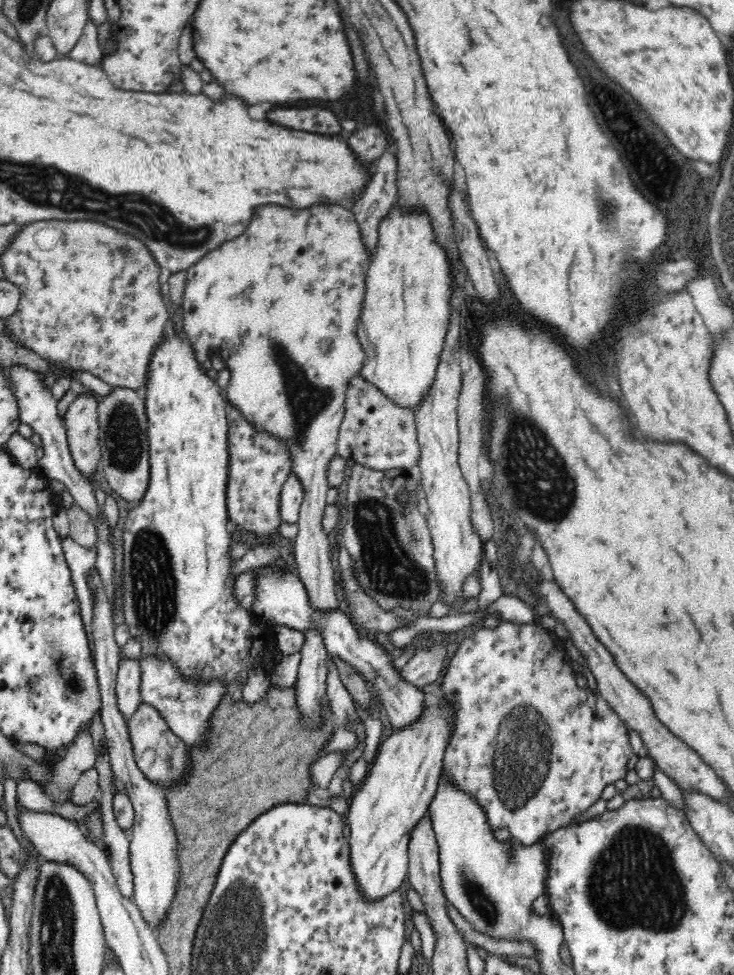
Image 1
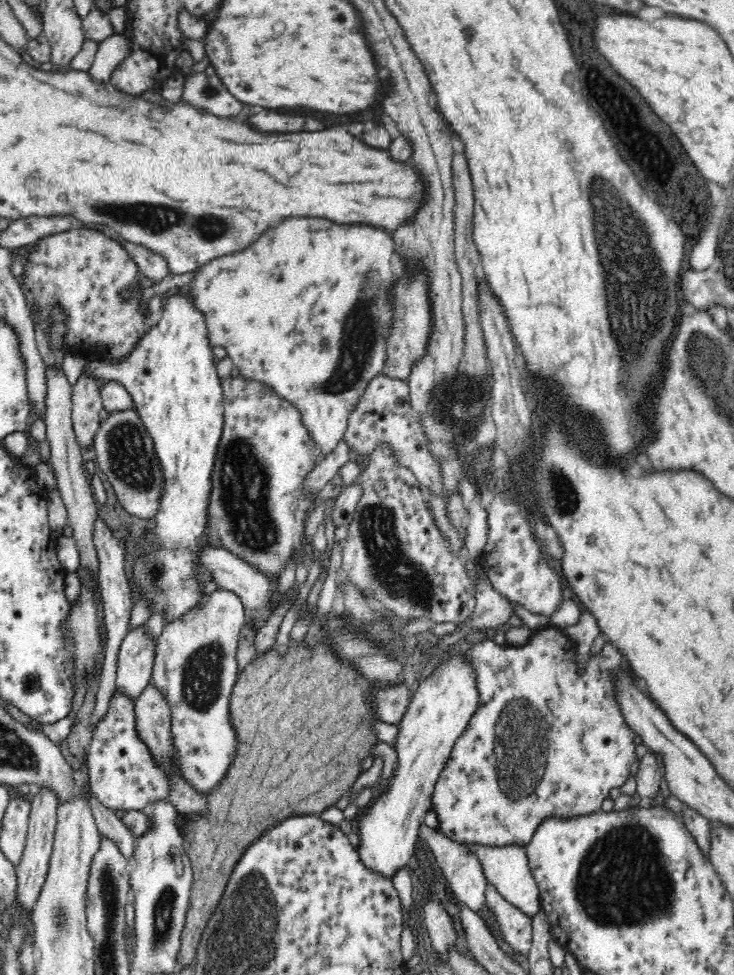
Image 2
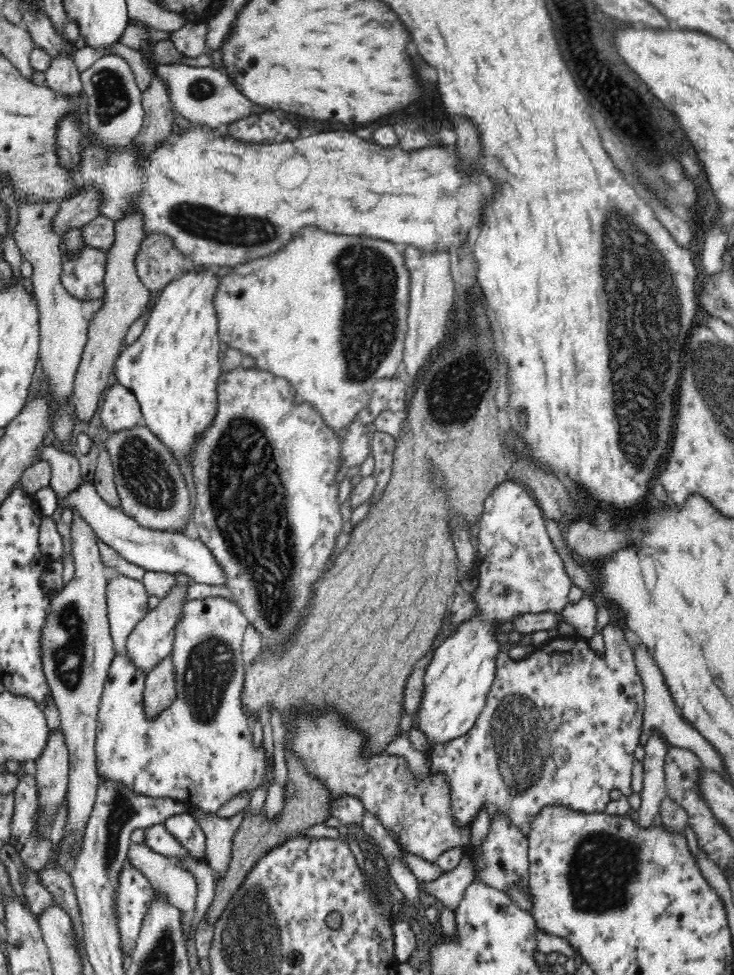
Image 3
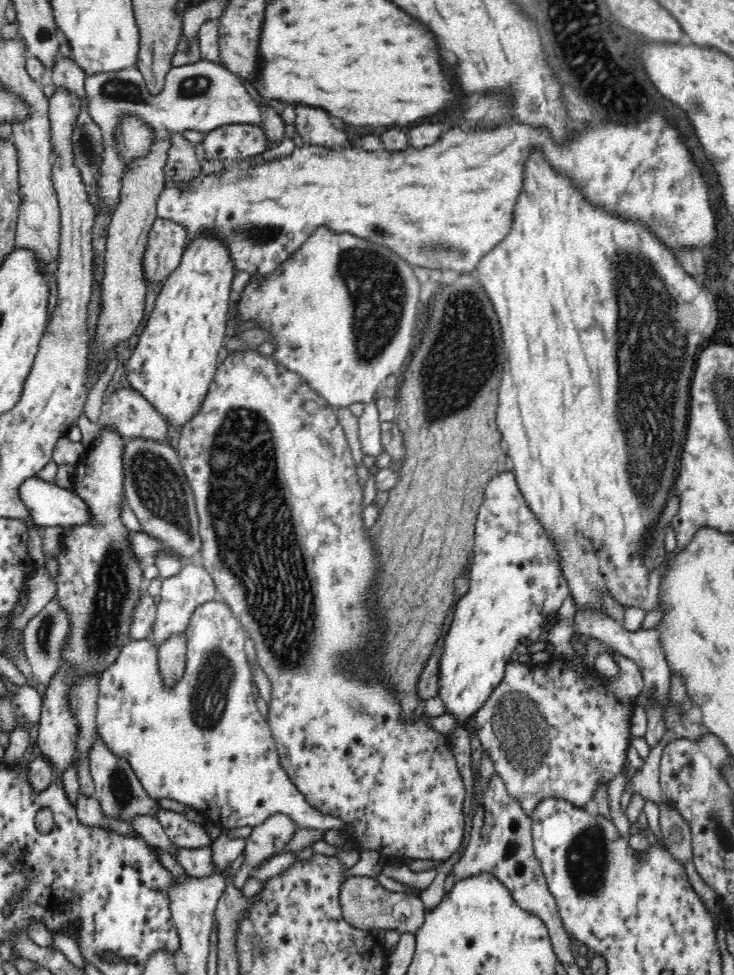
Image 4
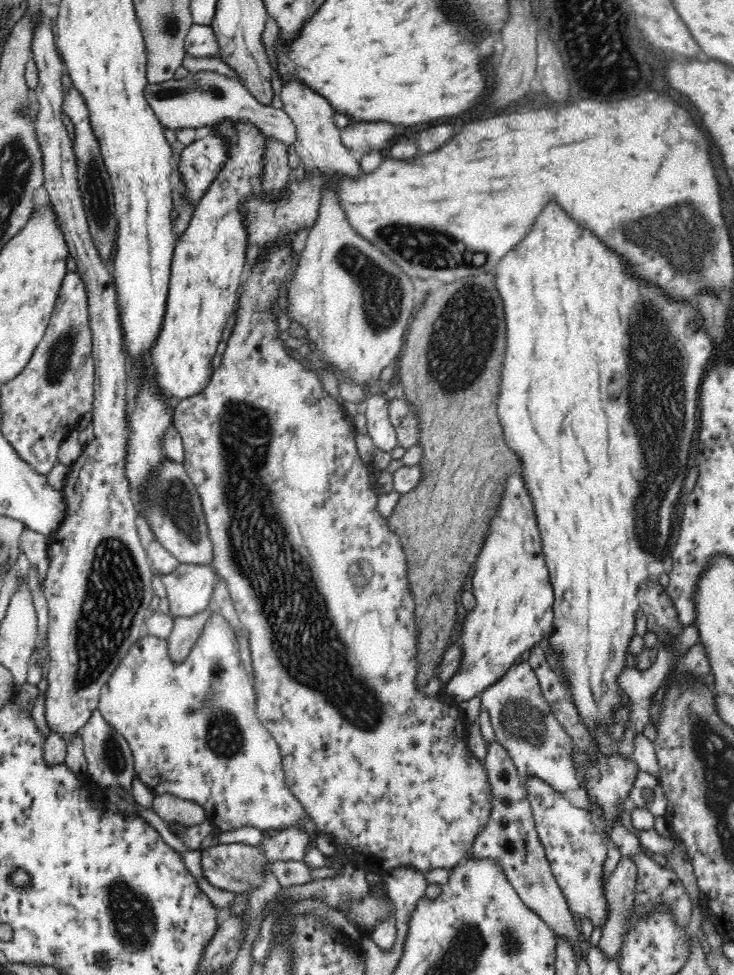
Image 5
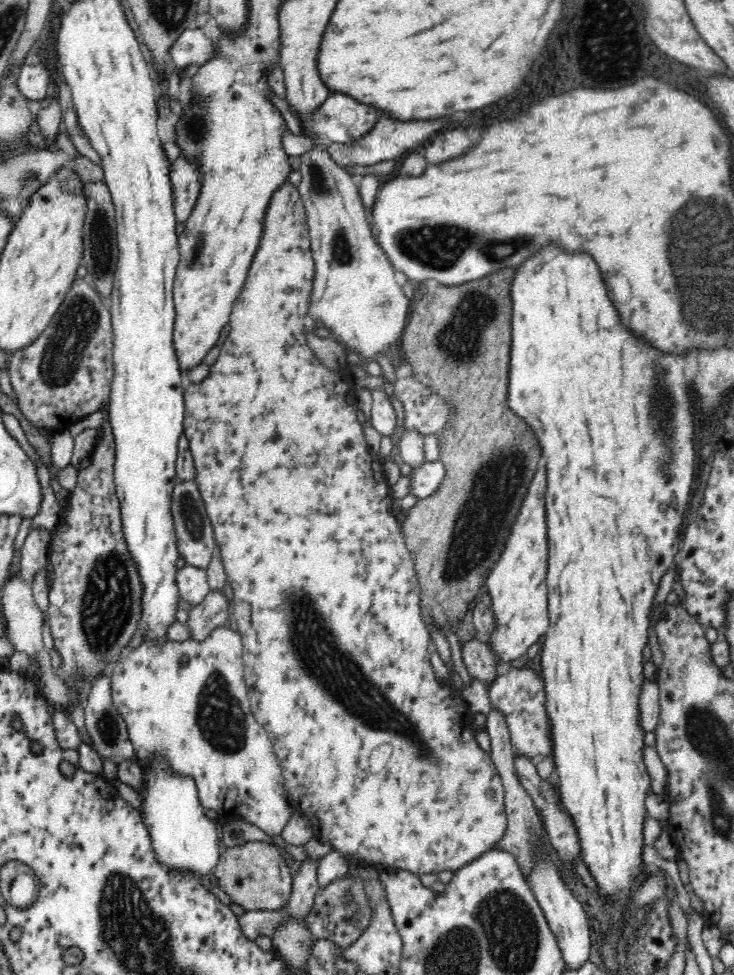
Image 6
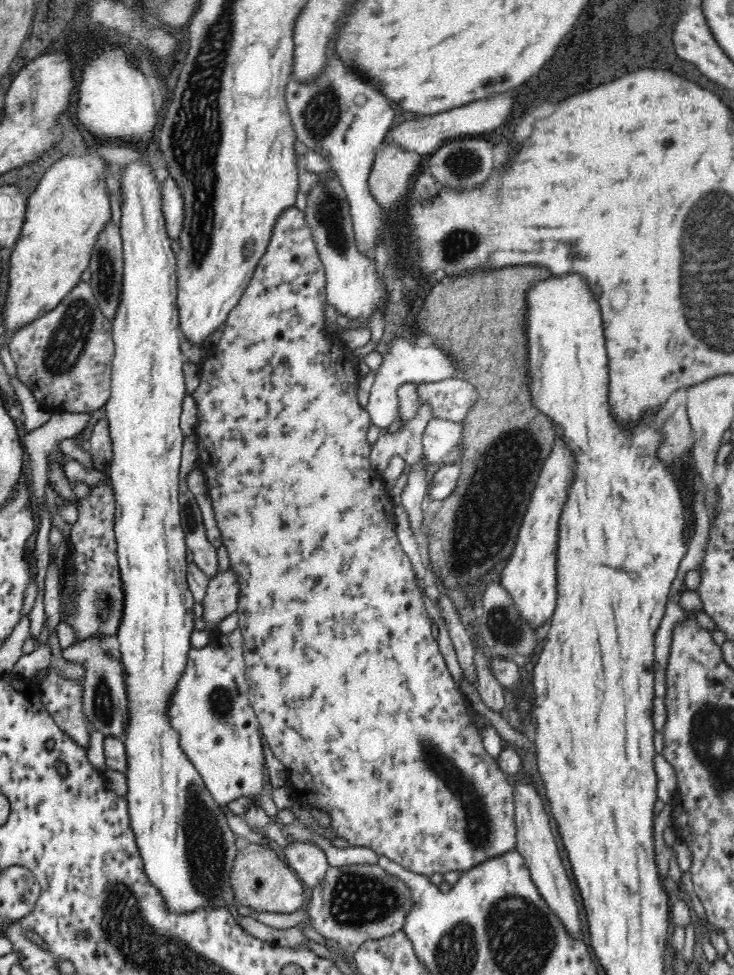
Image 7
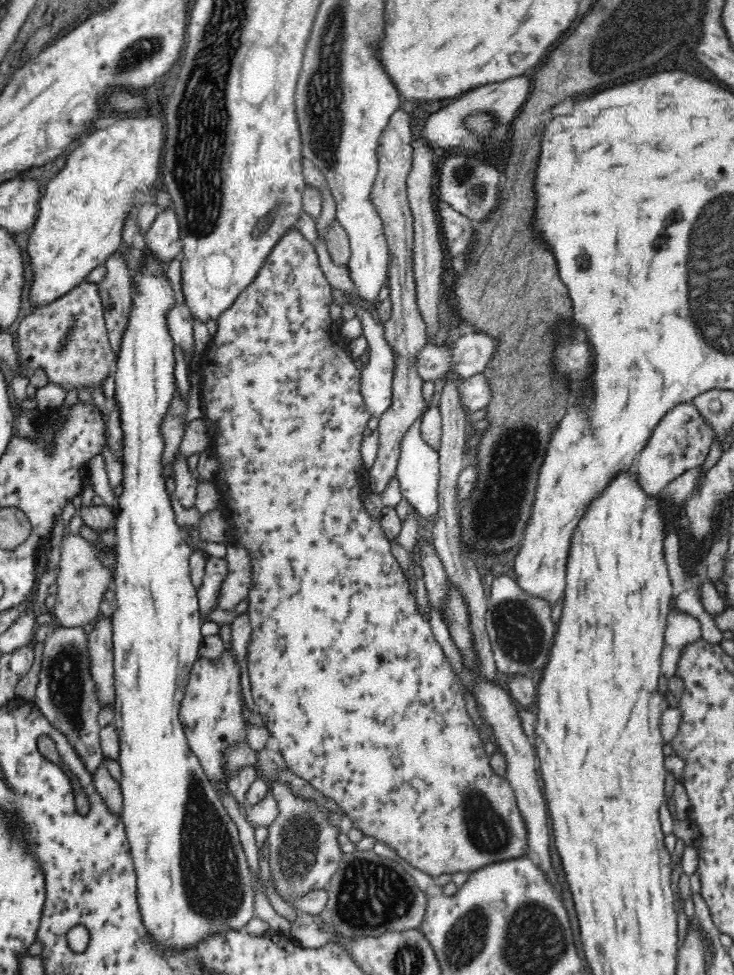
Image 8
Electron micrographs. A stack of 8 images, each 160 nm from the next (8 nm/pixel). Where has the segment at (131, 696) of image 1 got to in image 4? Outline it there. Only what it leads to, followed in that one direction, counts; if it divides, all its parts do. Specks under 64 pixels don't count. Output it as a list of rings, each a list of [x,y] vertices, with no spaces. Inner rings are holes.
[[[183,563],[182,570],[176,576],[171,576],[162,581],[160,601],[156,604],[156,618],[152,622],[154,626],[152,626],[152,630],[150,630],[146,639],[152,640],[158,650],[159,646],[170,639],[171,636],[185,632],[194,608],[217,597],[217,588],[211,574],[202,566]]]

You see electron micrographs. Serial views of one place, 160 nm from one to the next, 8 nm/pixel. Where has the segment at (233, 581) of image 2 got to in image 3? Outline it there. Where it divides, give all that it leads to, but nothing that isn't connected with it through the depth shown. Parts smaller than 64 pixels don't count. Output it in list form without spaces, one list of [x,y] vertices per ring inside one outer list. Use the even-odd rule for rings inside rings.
[[[82,481],[77,491],[72,491],[63,500],[58,501],[58,495],[48,486],[37,490],[35,502],[42,516],[52,516],[58,506],[65,515],[75,508],[83,519],[94,529],[97,537],[126,558],[128,562],[142,566],[146,571],[170,572],[170,574],[188,574],[194,582],[212,584],[212,586],[226,586],[227,574],[223,566],[218,564],[210,549],[199,538],[192,539],[184,533],[160,531],[144,528],[133,518],[130,518],[120,508],[110,506],[98,493],[95,485],[89,481]]]

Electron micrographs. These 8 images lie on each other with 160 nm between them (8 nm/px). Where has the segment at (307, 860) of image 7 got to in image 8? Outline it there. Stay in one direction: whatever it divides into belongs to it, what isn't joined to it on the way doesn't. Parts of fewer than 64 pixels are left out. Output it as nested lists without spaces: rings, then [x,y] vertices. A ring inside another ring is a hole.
[[[270,782],[280,812],[269,824],[268,853],[270,875],[275,888],[283,898],[302,896],[312,890],[324,889],[338,871],[342,850],[338,845],[338,828],[328,822],[327,814],[332,812],[331,804],[322,807],[314,801],[297,798],[290,788],[282,783]]]

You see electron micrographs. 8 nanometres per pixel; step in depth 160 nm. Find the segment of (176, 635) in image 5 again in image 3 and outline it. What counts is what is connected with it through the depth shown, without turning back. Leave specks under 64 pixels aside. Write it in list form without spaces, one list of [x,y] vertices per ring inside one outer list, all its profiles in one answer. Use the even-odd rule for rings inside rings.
[[[168,655],[159,662],[146,676],[143,689],[144,713],[148,719],[159,717],[176,698],[174,688],[174,665]]]

